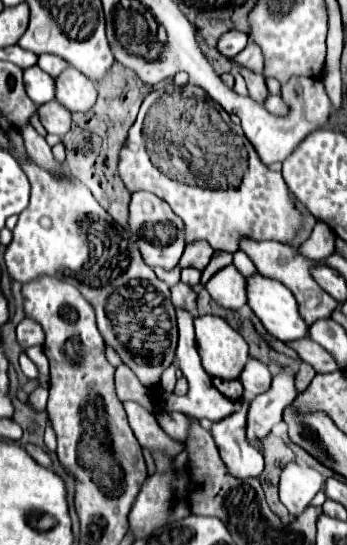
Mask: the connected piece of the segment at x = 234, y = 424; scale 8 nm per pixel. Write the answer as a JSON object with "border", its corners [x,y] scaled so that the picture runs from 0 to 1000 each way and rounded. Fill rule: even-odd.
{"border":[[[692,739],[669,761],[611,780],[611,802],[657,864],[692,879],[744,875],[761,861],[761,839],[709,806],[709,758],[720,739]]]}

